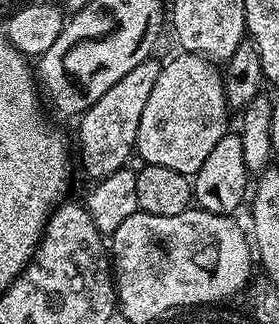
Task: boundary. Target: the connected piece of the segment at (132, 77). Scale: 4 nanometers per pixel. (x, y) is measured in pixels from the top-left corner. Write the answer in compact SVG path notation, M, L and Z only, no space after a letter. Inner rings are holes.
M147 59L142 61L136 67L132 67L132 71L128 71L128 75L124 75L124 79L120 79L113 87L108 87L108 91L104 91L104 95L100 95L100 99L96 99L96 103L92 103L92 107L88 107L86 112L77 118L78 124L78 141L76 137L76 149L82 152L82 169L88 176L93 179L101 179L112 175L112 171L123 168L127 164L126 161L135 152L138 143L138 132L140 131L140 115L144 115L144 107L148 104L148 98L152 95L152 87L156 87L156 79L160 79L160 71L163 62L161 60Z

